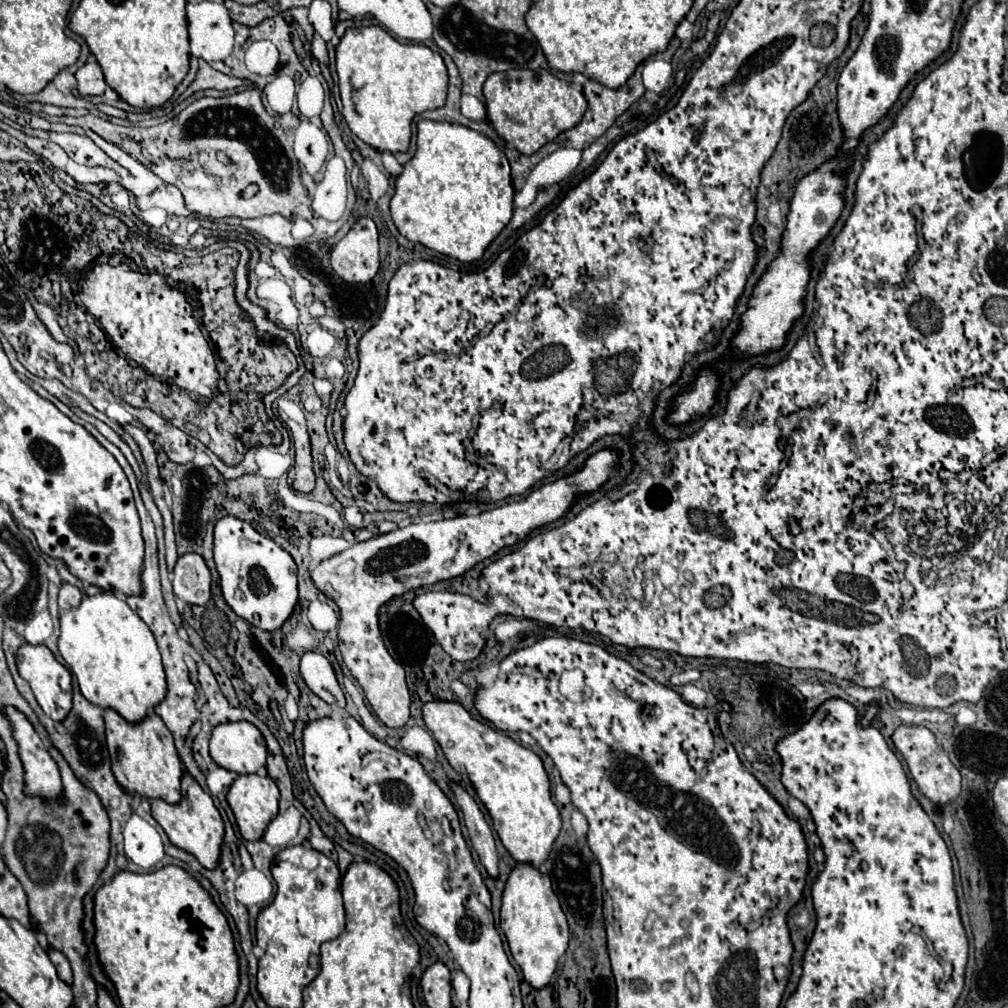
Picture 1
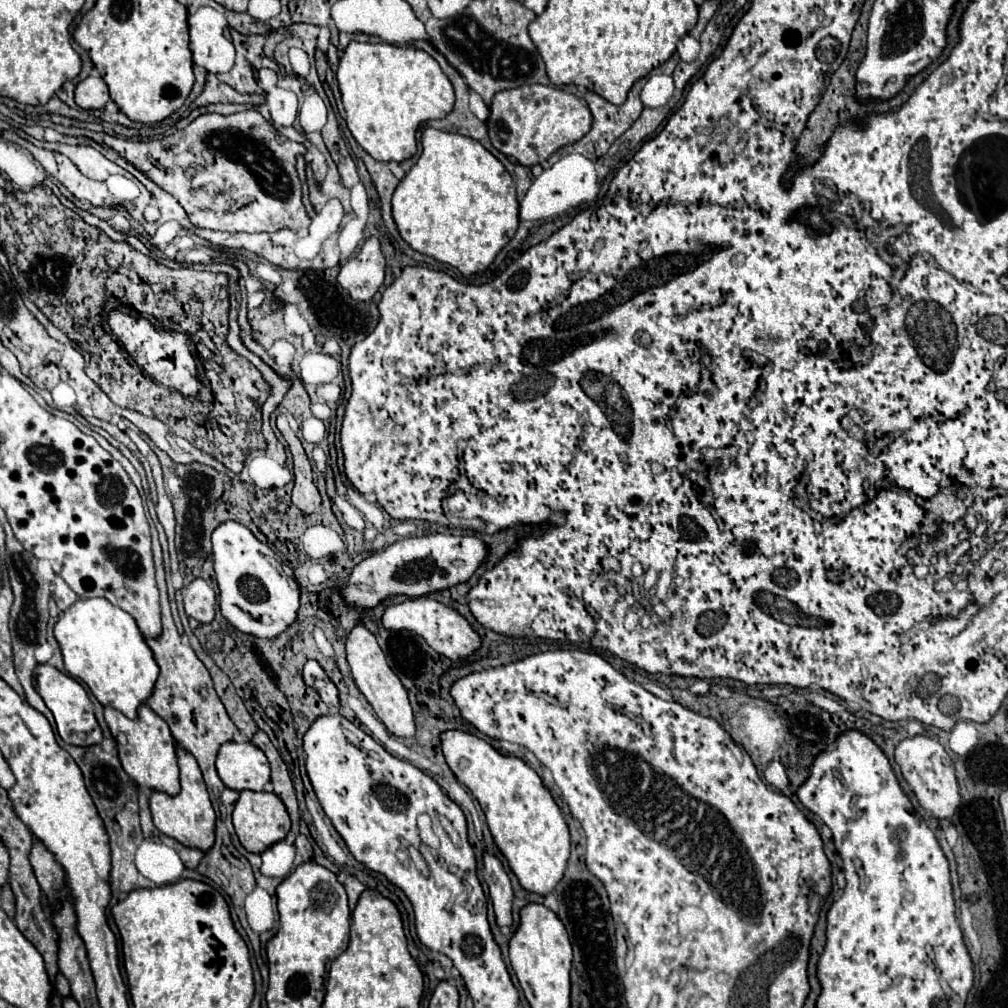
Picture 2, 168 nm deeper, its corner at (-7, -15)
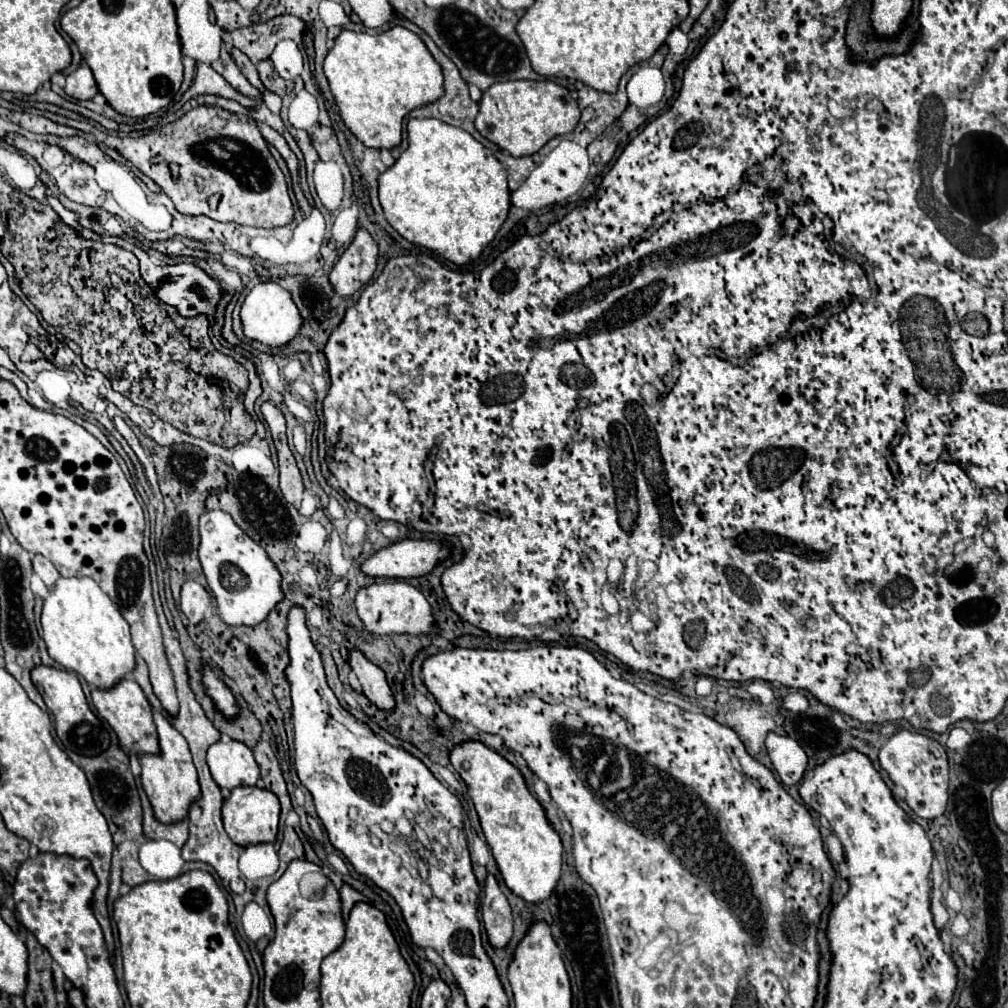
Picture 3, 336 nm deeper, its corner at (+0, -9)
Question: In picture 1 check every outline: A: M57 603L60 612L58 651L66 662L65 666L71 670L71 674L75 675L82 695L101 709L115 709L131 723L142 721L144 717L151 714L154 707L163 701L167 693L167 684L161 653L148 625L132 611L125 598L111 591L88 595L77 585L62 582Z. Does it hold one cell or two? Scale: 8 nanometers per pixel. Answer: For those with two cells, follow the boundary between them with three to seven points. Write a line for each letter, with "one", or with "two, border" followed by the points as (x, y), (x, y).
A: two, border (84, 593), (77, 604), (60, 613)

